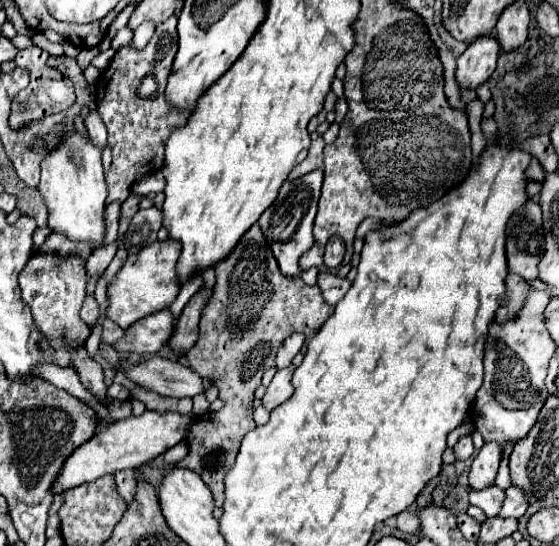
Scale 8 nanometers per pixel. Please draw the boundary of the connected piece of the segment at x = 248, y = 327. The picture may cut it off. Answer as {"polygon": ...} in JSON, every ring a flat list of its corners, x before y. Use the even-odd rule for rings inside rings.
{"polygon":[[256,223,240,237,236,247,228,253,226,259,218,261,216,265,216,285,214,295,208,303,208,307,202,311,200,319,200,337,194,343,190,351,186,351,186,359,190,363,190,369,198,375,210,379,218,389,218,399,224,401,224,407,216,413,206,413,200,417,194,417,194,421,186,429,186,443,188,443,188,455,178,463,178,467,192,469,198,473,204,483,212,489,214,499,218,503,218,509,224,507,224,475,234,465,242,437,256,427,252,419,252,401,254,391,262,383,262,375,266,369,270,369,276,361,276,351,282,345,286,337,290,337,296,331,310,333,320,329,320,325,332,315,332,307,324,303,322,293,318,287,308,287,300,277,286,277,280,273,278,263,266,245,266,239]]}

